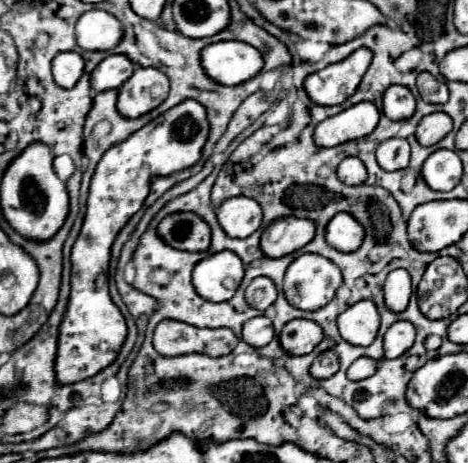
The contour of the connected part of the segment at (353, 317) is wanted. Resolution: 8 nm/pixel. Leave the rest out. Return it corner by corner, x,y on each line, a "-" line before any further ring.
358,301
338,315
342,339
352,345
370,345
378,333
380,315
374,301

